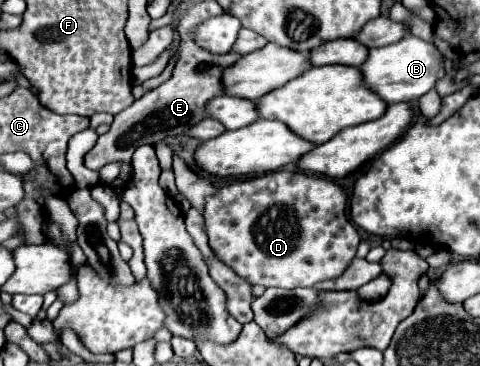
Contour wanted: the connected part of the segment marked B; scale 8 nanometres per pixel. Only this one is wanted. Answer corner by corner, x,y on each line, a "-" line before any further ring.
409,34
395,44
383,48
371,48
367,62
361,66
361,72
365,76
365,84
375,94
379,94
387,104
413,102
419,100
423,94
427,94
429,90
433,90
437,80
445,76
443,62
445,60
441,52
435,48
435,44

